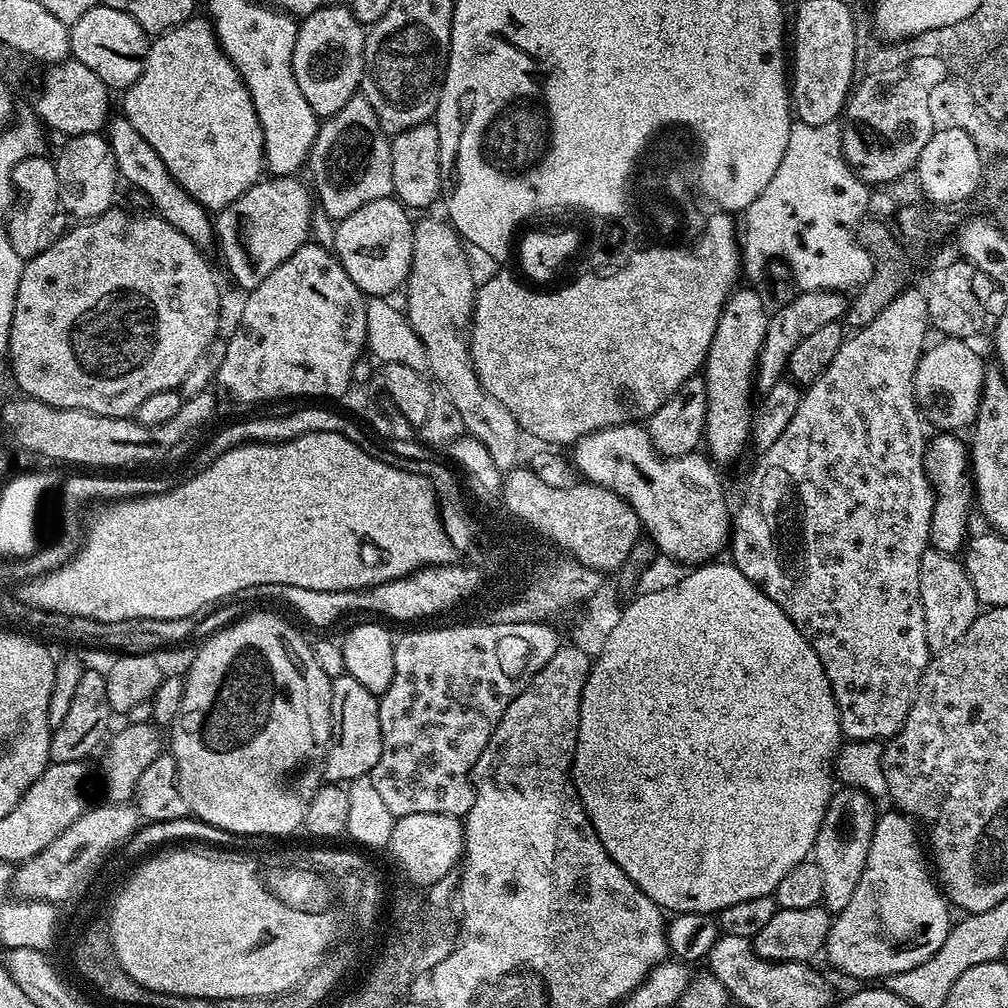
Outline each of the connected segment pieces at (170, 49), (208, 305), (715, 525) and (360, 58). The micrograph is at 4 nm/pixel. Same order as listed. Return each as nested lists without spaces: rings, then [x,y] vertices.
[[[193,15],[185,24],[159,33],[149,43],[142,74],[123,96],[123,115],[127,116],[134,130],[138,130],[138,134],[158,150],[158,158],[162,158],[174,182],[178,182],[180,188],[202,207],[209,210],[226,208],[261,179],[266,168],[264,135],[250,90],[230,58],[226,58],[220,49],[216,33],[212,31],[212,21],[203,15]]]
[[[113,206],[96,219],[86,220],[75,226],[77,228],[69,227],[53,245],[25,263],[18,282],[18,294],[14,298],[7,359],[12,360],[12,376],[16,379],[17,386],[24,391],[21,393],[25,397],[59,408],[77,408],[99,416],[128,418],[136,413],[142,402],[146,402],[146,398],[150,398],[150,394],[158,394],[158,390],[179,389],[186,374],[190,374],[190,369],[194,367],[194,362],[198,362],[202,350],[206,350],[210,342],[218,339],[219,332],[216,331],[220,328],[220,288],[204,257],[207,255],[194,242],[190,242],[186,234],[170,226],[170,222],[166,222],[161,216],[135,216],[132,212],[123,212],[119,206]]]
[[[639,423],[619,424],[586,434],[570,448],[570,459],[576,471],[587,483],[597,484],[618,494],[634,510],[640,519],[641,529],[651,540],[655,551],[680,564],[699,566],[717,559],[720,551],[727,549],[732,535],[733,513],[728,512],[728,500],[720,485],[717,465],[703,451],[695,450],[680,457],[661,456],[648,433],[647,427]]]
[[[340,2],[319,8],[299,21],[292,55],[292,69],[298,82],[298,90],[302,90],[302,98],[310,102],[310,110],[314,110],[318,118],[338,114],[338,110],[342,110],[342,106],[346,106],[346,102],[350,102],[350,98],[360,92],[360,79],[364,77],[365,35],[365,25],[356,21],[351,7],[344,5],[343,8]]]

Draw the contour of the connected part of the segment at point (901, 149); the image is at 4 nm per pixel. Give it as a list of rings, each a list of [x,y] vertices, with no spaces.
[[[912,56],[905,64],[869,71],[855,85],[842,113],[840,141],[844,157],[858,178],[869,186],[888,186],[891,180],[915,169],[922,146],[930,142],[933,127],[929,109],[930,92],[945,80],[947,63],[936,56]]]

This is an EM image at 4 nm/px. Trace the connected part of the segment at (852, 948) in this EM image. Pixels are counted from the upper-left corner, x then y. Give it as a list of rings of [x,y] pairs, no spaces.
[[[891,811],[885,816],[877,815],[858,890],[854,890],[850,906],[835,913],[828,932],[829,962],[838,971],[864,980],[860,982],[876,982],[879,976],[887,978],[894,966],[926,962],[946,942],[946,934],[954,923],[954,916],[948,913],[950,905],[930,871],[930,860],[917,825],[903,812]]]

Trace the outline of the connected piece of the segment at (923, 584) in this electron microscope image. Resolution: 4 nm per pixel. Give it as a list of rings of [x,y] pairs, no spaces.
[[[931,546],[922,554],[918,570],[918,590],[922,598],[922,618],[926,622],[926,646],[929,653],[946,652],[976,621],[982,611],[974,582],[966,574],[963,563],[955,555]]]

